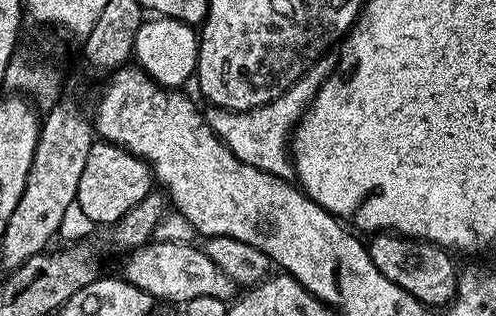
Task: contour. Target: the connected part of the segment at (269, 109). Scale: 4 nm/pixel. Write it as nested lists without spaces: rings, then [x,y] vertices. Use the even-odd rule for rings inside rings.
[[[327,50],[304,71],[293,87],[285,90],[270,103],[244,112],[208,106],[203,113],[204,120],[239,161],[249,163],[250,166],[265,170],[276,177],[290,178],[294,174],[294,164],[289,150],[290,136],[300,118],[307,112],[317,91],[335,73],[338,62],[338,50]]]

